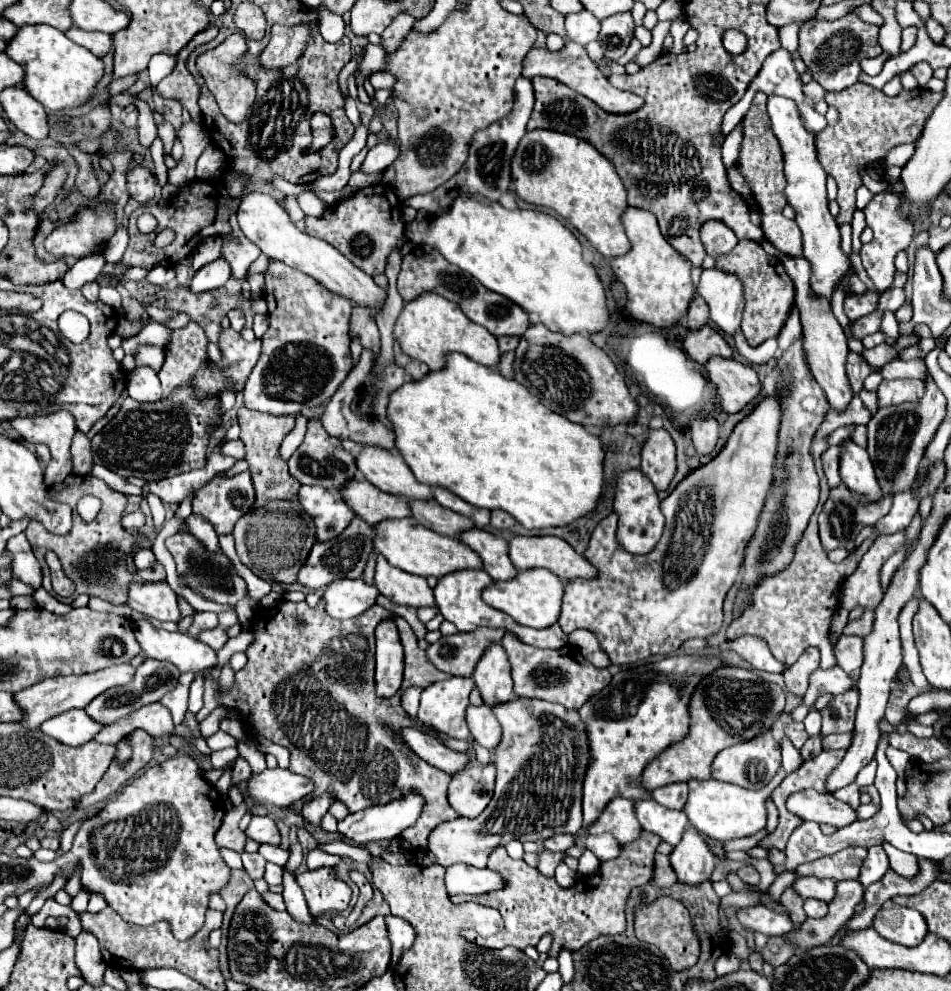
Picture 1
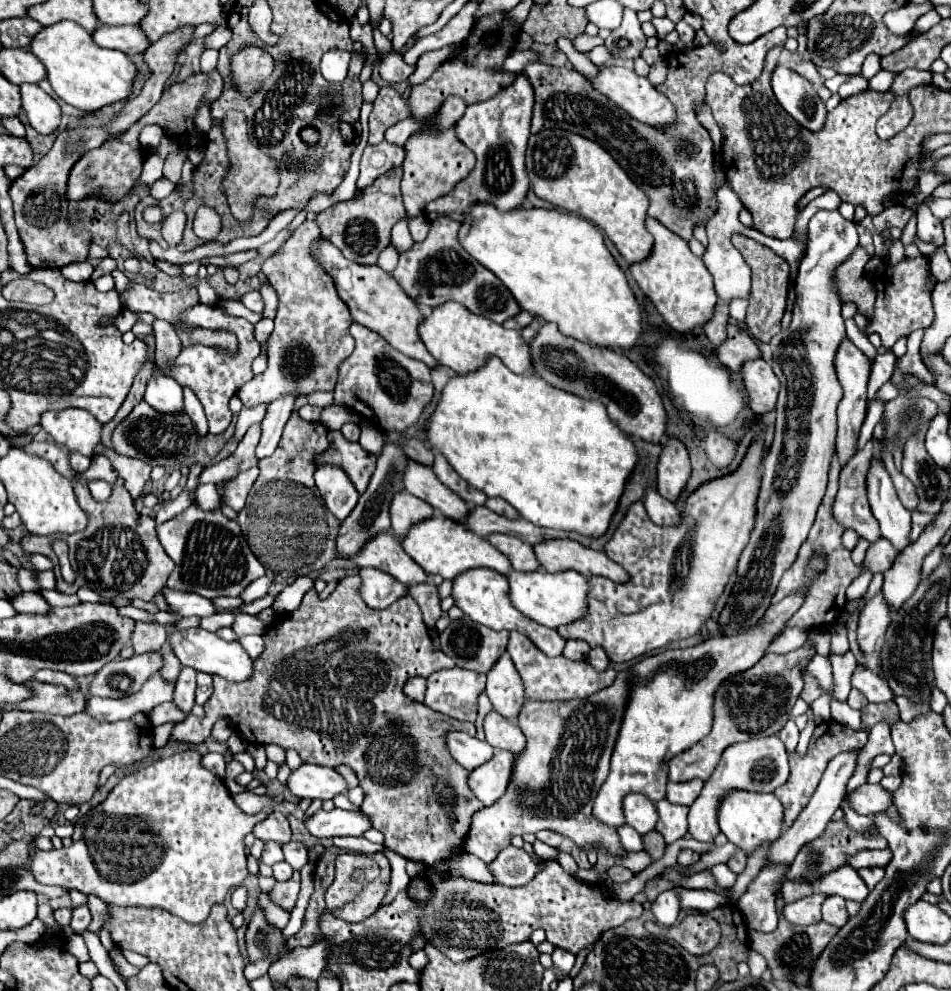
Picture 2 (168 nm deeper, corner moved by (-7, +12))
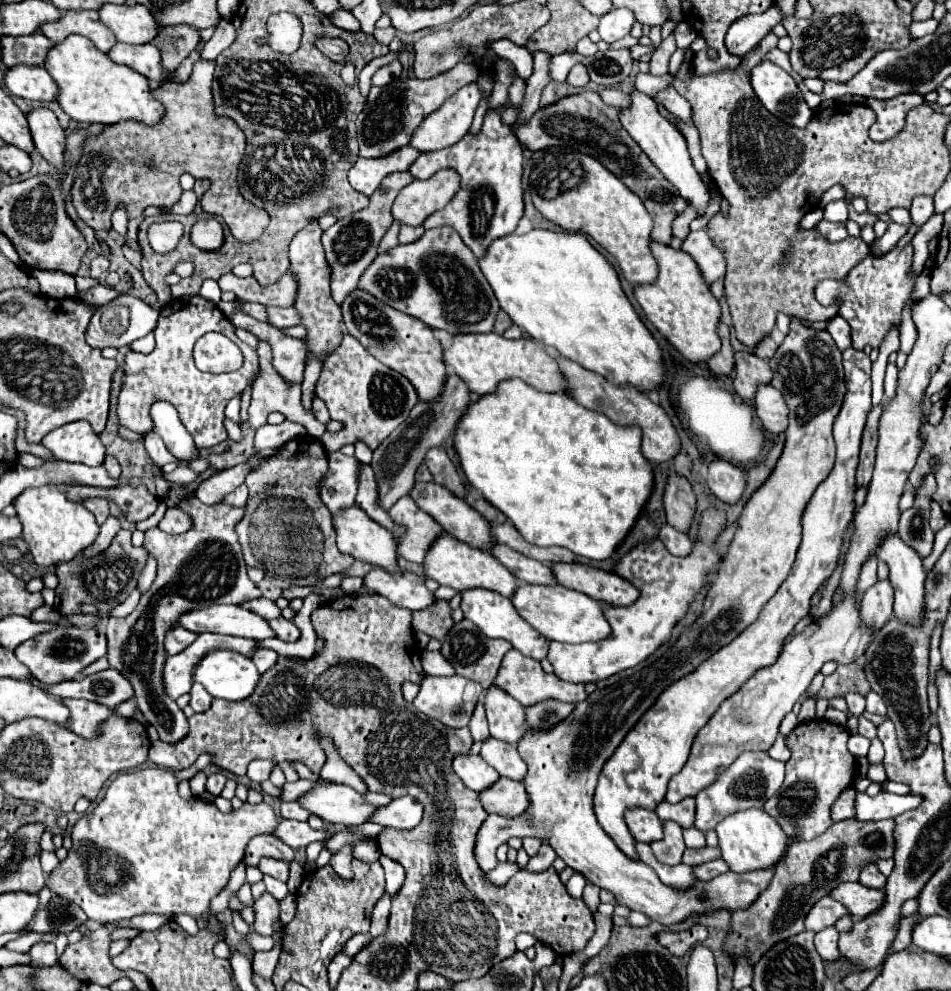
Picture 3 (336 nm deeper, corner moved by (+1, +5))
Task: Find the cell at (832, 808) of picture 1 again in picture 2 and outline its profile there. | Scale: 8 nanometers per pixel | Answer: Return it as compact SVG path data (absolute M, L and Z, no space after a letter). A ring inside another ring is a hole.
M863 784L849 796L849 802L857 814L871 816L893 806L893 792L881 788L881 784Z

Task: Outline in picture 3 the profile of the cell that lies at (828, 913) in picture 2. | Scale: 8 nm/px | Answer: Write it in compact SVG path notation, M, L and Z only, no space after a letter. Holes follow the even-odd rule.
M831 925L831 927L825 927L821 929L817 935L815 935L815 947L817 947L817 953L825 959L825 961L835 961L839 957L837 953L837 929Z

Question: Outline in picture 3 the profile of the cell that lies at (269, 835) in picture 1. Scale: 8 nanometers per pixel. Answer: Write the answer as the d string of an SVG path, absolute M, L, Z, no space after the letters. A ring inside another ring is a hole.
M263 833L249 841L243 861L245 861L245 865L257 865L261 857L293 861L293 851L289 849L289 845L277 841L277 837L273 837L273 833Z

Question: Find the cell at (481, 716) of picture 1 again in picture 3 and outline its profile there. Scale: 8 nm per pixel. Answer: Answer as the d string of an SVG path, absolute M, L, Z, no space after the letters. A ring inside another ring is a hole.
M487 737L481 745L481 757L499 771L499 775L521 781L527 773L527 765L521 759L515 745L505 741L497 741L495 737Z

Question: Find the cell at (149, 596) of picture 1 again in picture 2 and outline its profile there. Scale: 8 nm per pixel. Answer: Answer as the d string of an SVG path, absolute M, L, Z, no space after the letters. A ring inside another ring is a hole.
M165 590L165 600L169 600L169 606L173 608L173 612L177 612L179 616L213 616L217 612L217 608L213 606L211 600L193 594L193 592L179 592L179 590Z

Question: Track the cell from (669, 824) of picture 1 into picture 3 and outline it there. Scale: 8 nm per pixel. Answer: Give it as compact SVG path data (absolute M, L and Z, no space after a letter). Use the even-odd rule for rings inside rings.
M663 821L663 833L665 833L665 837L661 841L651 843L655 857L667 865L681 863L681 855L685 851L681 825L677 825L675 821Z

